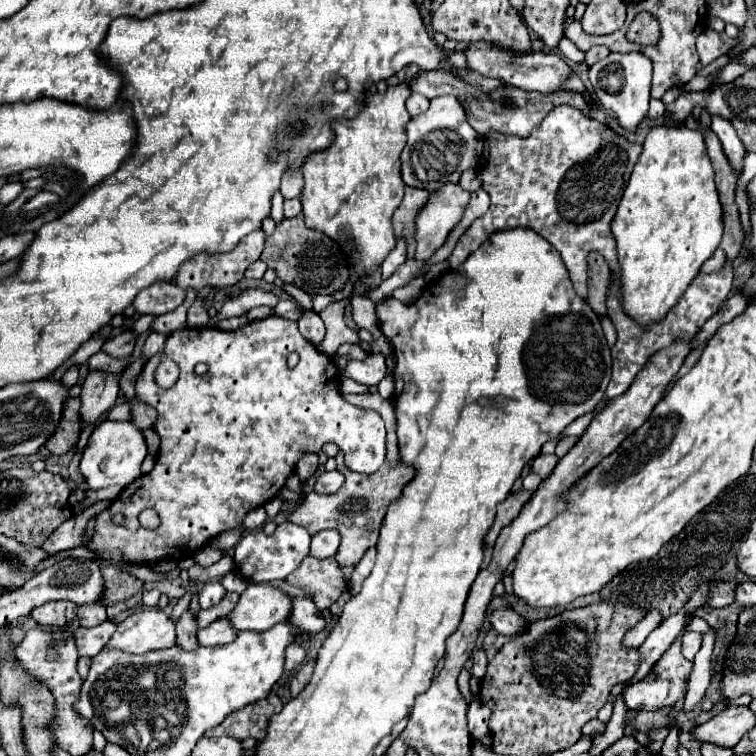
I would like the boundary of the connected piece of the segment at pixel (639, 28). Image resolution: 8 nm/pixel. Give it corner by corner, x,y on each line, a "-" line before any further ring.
639,13
627,31
627,39
641,45
653,45
659,39
659,25
649,13

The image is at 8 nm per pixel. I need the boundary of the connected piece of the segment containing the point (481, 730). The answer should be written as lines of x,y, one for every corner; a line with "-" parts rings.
473,701
469,705
469,735
473,739
483,739
483,737
493,737
489,729
489,719
491,719
491,709
479,701

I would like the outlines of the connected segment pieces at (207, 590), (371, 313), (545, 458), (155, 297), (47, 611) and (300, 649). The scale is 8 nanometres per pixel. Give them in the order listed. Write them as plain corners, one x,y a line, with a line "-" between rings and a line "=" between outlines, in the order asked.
207,583
203,587
203,591
199,593
199,603
201,603
201,609
209,609
209,607
215,607
221,603
225,595
225,589
221,587
221,583
=
351,297
351,307
353,307
353,321
357,323
359,329
371,331
372,337
379,337
379,321
375,321
375,303
367,297
=
539,455
535,461
533,461
533,467
531,467
531,471
533,473
537,473
541,479
545,479
551,471
553,471
553,467
557,465
557,457
555,455
=
159,281
151,287
137,293
133,307
139,315
165,315
173,309
177,309
185,299
185,291
179,289
171,281
=
51,601
33,609
33,619
45,627
63,627
75,619
75,603
71,601
=
293,642
285,651
285,671
290,672
301,665
306,654
307,652
301,644

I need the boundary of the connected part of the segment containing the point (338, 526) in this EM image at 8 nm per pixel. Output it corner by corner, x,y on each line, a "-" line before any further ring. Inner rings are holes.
365,393
365,395
343,395
345,401
349,401
351,405
357,405
361,409
375,409
383,421
385,421
386,427
386,451
387,457
385,457
385,463
379,471
371,473
371,475
361,475
361,473
353,473
347,469
343,452
337,453
337,471
341,471
347,479
343,483
343,487
339,489
339,493
335,495
317,495
317,493
309,493
303,501
303,505
299,505
289,521
291,523
297,523
301,519
311,519
315,523
319,521
327,521
327,519
333,519
333,529
339,531
341,535
341,545
339,545
339,551
335,555
337,563
341,567
355,567
359,563
359,559
363,557
363,553
375,545
377,541
377,535
379,535
379,527
381,527
381,521
383,521
383,515
385,515
385,509
387,505
399,497
403,485
407,479
413,477
413,469
411,467
405,467
405,465
399,465
399,453
397,453
397,434
396,434
396,417
393,413
393,403
383,399
379,393

